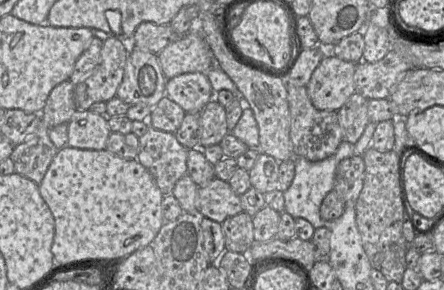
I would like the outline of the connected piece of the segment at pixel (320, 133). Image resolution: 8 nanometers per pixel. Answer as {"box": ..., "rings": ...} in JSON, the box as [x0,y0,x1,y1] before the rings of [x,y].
{"box":[287,85,343,162],"rings":[[[287,85],[287,100],[290,111],[290,139],[293,146],[293,158],[304,157],[315,162],[334,154],[343,141],[343,131],[337,112],[317,109],[310,101],[305,86]]]}

